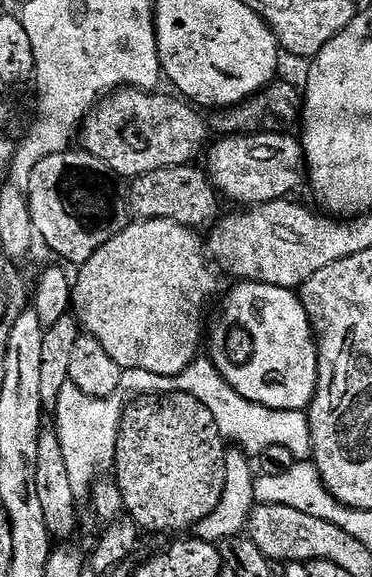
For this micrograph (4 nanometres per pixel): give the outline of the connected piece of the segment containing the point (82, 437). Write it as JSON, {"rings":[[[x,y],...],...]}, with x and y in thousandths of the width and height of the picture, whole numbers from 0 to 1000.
{"rings":[[[191,662],[167,669],[167,683],[156,683],[156,704],[145,716],[145,733],[151,738],[151,750],[156,752],[156,766],[167,766],[167,787],[177,794],[177,815],[188,821],[188,842],[199,842],[207,861],[226,863],[239,858],[242,847],[282,823],[280,818],[304,809],[312,802],[312,768],[317,766],[317,745],[328,731],[328,718],[339,705],[339,693],[331,693],[331,685],[315,683],[309,686],[290,686],[277,693],[274,690],[253,690],[242,683],[226,683],[220,676],[210,676],[210,669],[199,669]]]}

